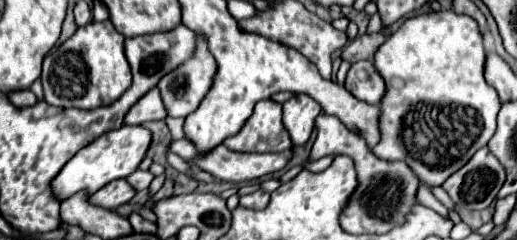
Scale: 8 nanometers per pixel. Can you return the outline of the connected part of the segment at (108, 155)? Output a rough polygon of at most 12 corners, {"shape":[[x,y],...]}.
{"shape":[[122,126],[84,146],[52,180],[64,202],[126,178],[152,136]]}

